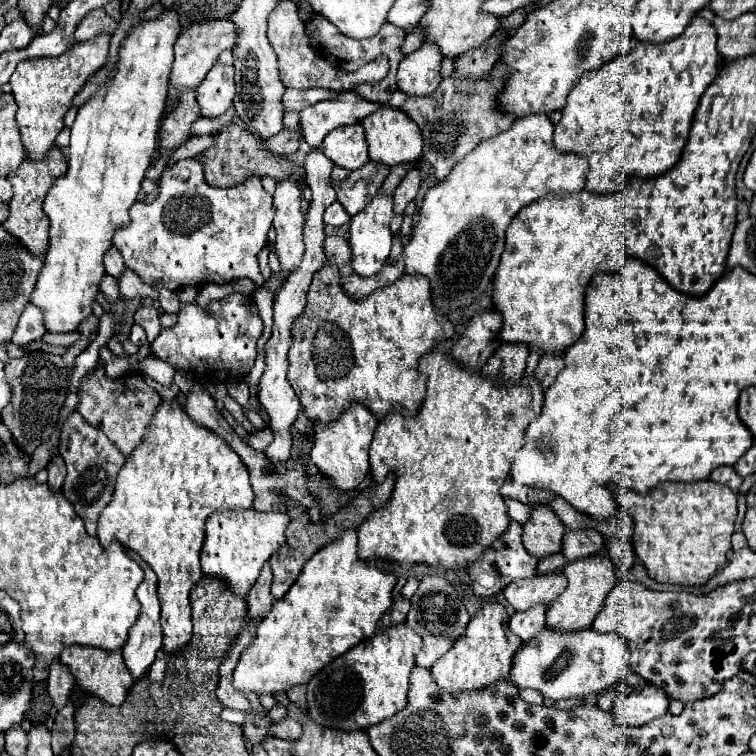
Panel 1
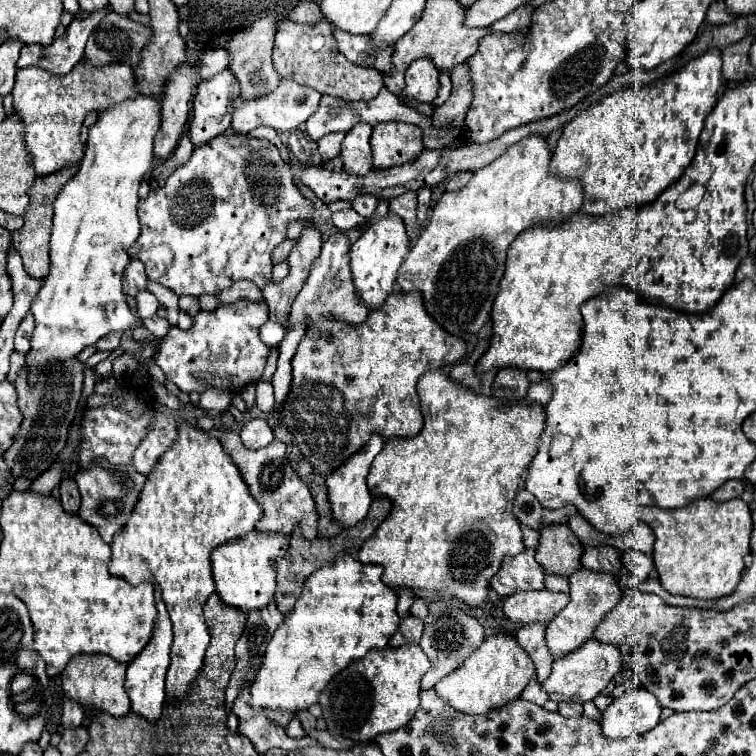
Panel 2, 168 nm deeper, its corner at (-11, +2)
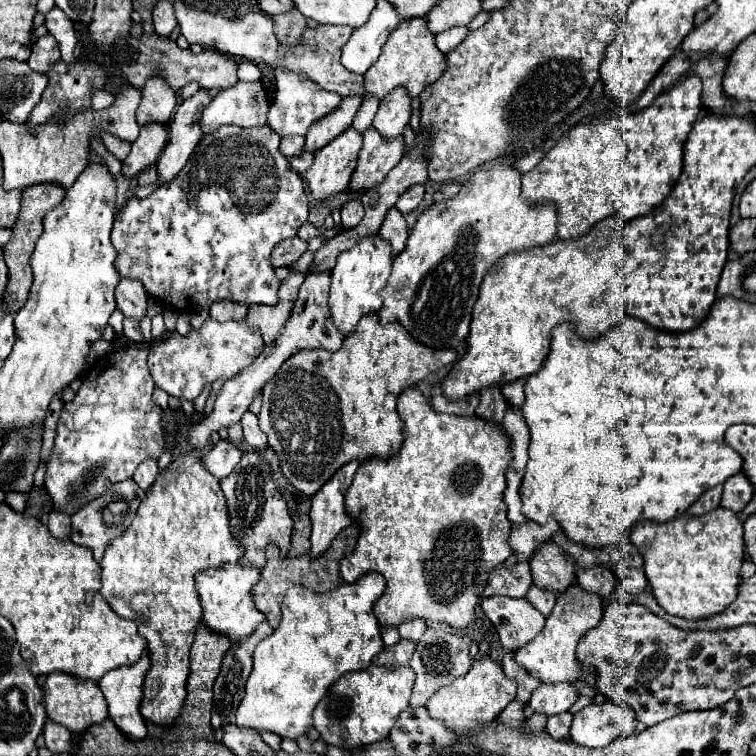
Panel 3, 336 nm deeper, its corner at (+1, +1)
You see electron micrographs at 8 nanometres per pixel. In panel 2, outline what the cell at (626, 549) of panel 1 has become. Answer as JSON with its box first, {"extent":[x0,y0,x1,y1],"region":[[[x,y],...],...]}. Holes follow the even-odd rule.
{"extent":[622,550,654,588],"region":[[[626,550],[622,554],[622,566],[628,570],[628,578],[626,578],[628,582],[622,586],[636,588],[638,584],[642,584],[648,578],[650,570],[654,568],[654,562],[652,562],[652,556],[648,556],[648,554],[640,554],[636,550],[630,550],[630,552]]]}

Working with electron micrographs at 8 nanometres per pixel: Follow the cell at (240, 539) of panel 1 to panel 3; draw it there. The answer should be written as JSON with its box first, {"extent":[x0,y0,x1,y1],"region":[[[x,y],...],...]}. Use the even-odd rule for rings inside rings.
{"extent":[196,563,266,643],"region":[[[240,563],[208,569],[204,573],[196,575],[196,591],[204,609],[204,623],[210,631],[226,635],[232,643],[244,643],[256,627],[266,619],[256,607],[254,607],[254,595],[252,587],[260,581],[260,569],[256,567],[242,567]]]}

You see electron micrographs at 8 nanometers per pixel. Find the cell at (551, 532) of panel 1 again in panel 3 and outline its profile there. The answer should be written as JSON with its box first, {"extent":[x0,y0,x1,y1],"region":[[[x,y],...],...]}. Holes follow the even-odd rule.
{"extent":[530,543,576,595],"region":[[[544,543],[530,559],[534,585],[554,595],[560,595],[570,585],[576,583],[576,565],[572,557],[560,549],[556,543]]]}

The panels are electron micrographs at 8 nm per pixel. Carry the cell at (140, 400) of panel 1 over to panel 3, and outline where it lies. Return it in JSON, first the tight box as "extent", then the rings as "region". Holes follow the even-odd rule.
{"extent":[134,459,158,491],"region":[[[148,459],[144,463],[140,463],[140,467],[136,469],[134,473],[134,481],[138,483],[138,487],[142,491],[150,491],[152,483],[156,481],[156,475],[158,475],[158,465],[154,459]]]}

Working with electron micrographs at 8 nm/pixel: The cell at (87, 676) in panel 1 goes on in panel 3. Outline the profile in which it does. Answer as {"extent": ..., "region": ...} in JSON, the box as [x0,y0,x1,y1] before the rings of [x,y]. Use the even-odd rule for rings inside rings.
{"extent":[44,671,108,733],"region":[[[56,671],[46,677],[44,693],[46,693],[44,703],[46,703],[48,719],[62,727],[68,727],[70,733],[84,733],[90,725],[98,725],[108,719],[108,707],[96,681],[82,681],[72,675]]]}

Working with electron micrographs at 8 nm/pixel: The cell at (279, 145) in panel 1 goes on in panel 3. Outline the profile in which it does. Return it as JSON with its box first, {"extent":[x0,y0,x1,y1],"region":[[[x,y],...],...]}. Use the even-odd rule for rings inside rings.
{"extent":[112,125,308,311],"region":[[[224,125],[204,135],[176,179],[146,199],[132,197],[126,201],[112,229],[112,245],[118,253],[118,275],[140,281],[148,295],[182,311],[190,311],[190,307],[210,307],[214,301],[276,305],[280,279],[270,263],[270,253],[276,243],[294,237],[298,227],[308,219],[304,181],[290,169],[278,145],[280,137],[268,125],[252,129]]]}

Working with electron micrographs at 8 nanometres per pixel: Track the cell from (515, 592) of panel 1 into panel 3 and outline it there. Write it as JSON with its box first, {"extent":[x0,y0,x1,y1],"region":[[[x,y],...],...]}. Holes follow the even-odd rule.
{"extent":[482,597,546,651],"region":[[[488,597],[482,599],[482,609],[496,627],[502,647],[508,651],[530,643],[546,623],[546,617],[526,599]]]}

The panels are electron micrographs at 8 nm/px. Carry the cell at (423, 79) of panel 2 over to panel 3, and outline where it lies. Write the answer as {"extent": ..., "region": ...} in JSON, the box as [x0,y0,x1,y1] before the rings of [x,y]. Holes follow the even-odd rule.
{"extent":[374,89,410,139],"region":[[[396,89],[380,101],[378,113],[374,117],[374,129],[384,139],[396,139],[404,133],[410,119],[410,97],[404,89]]]}

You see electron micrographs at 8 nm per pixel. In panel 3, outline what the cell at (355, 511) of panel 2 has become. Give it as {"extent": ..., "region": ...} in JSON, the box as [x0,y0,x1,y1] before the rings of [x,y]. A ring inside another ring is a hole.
{"extent":[310,461,358,557],"region":[[[350,461],[312,497],[310,521],[312,521],[312,537],[310,537],[310,557],[320,557],[332,543],[332,539],[352,523],[352,519],[344,511],[344,495],[350,487],[354,473],[358,469],[358,461]]]}

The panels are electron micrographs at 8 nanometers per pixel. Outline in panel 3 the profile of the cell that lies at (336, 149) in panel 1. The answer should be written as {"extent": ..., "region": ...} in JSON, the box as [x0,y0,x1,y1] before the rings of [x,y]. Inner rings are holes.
{"extent":[302,129,362,199],"region":[[[348,129],[326,147],[314,153],[314,163],[302,177],[308,181],[308,187],[314,199],[326,199],[348,191],[352,171],[358,161],[358,151],[362,147],[362,135],[356,129]]]}

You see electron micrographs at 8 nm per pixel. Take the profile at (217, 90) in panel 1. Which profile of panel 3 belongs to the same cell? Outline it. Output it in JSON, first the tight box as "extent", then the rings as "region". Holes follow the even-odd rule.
{"extent":[156,89,210,187],"region":[[[200,89],[196,95],[182,101],[172,121],[168,123],[168,143],[156,163],[156,169],[158,169],[156,185],[158,187],[170,183],[182,171],[194,147],[202,139],[204,133],[198,121],[208,103],[210,103],[210,95],[204,89]]]}

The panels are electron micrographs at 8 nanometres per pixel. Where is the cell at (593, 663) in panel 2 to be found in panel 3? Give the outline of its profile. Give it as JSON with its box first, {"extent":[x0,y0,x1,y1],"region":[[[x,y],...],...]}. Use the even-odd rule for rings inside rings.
{"extent":[528,683,578,715],"region":[[[542,683],[534,693],[532,699],[528,701],[528,707],[534,713],[544,713],[544,715],[556,715],[564,713],[570,709],[570,705],[576,701],[578,693],[574,689],[574,683]]]}

